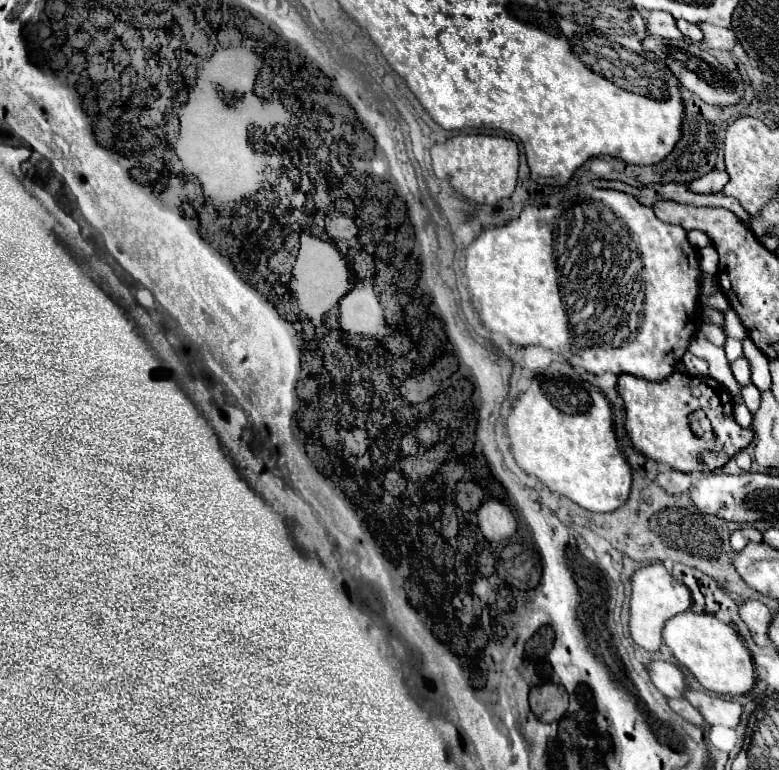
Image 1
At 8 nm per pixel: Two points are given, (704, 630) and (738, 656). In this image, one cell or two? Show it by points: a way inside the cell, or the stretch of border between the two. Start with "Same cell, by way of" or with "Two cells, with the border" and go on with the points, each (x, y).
Same cell, by way of (718, 647)

